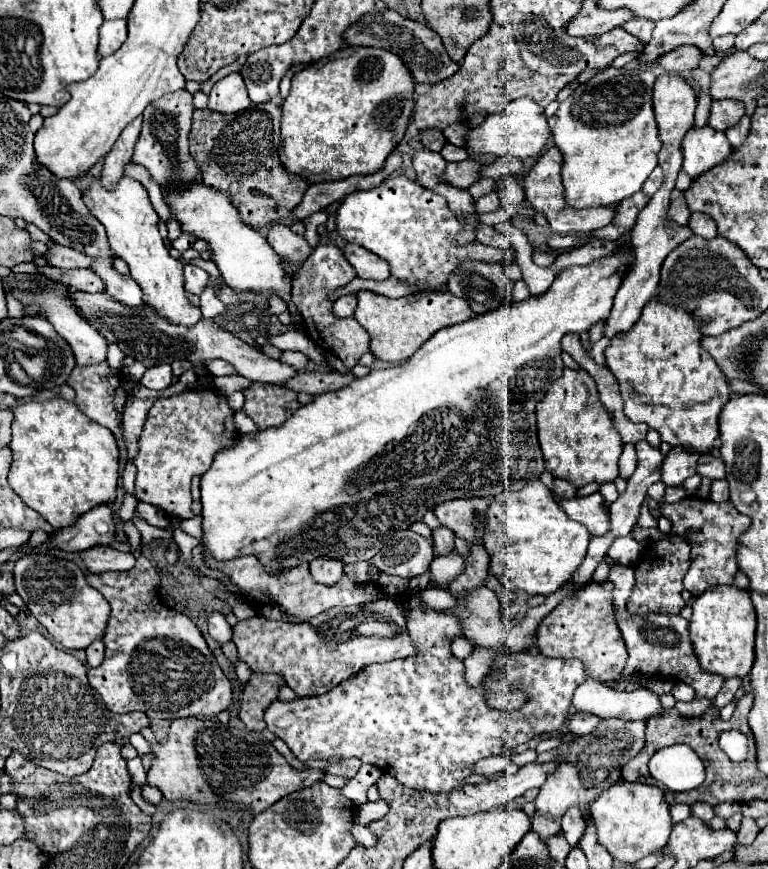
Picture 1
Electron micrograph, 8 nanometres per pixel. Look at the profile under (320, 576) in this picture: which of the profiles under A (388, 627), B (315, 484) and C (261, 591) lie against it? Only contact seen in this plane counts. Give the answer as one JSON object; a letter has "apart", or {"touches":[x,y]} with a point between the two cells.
{"A":"apart","B":{"touches":[328,558]},"C":{"touches":[318,581]}}

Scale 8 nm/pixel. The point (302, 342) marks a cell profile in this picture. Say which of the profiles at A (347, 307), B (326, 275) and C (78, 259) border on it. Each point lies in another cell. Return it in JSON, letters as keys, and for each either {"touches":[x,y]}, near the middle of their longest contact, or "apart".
{"A":"apart","B":{"touches":[310,340]},"C":"apart"}

